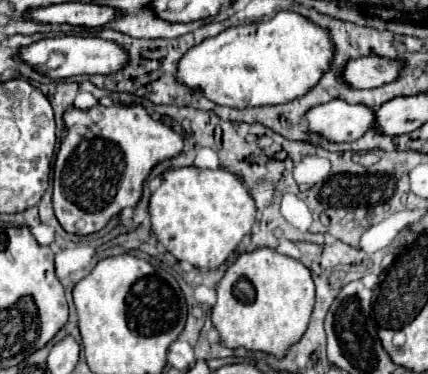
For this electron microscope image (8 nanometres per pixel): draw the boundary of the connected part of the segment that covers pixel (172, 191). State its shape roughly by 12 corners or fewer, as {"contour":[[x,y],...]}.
{"contour":[[224,168],[170,170],[150,198],[156,240],[218,268],[256,206]]}

